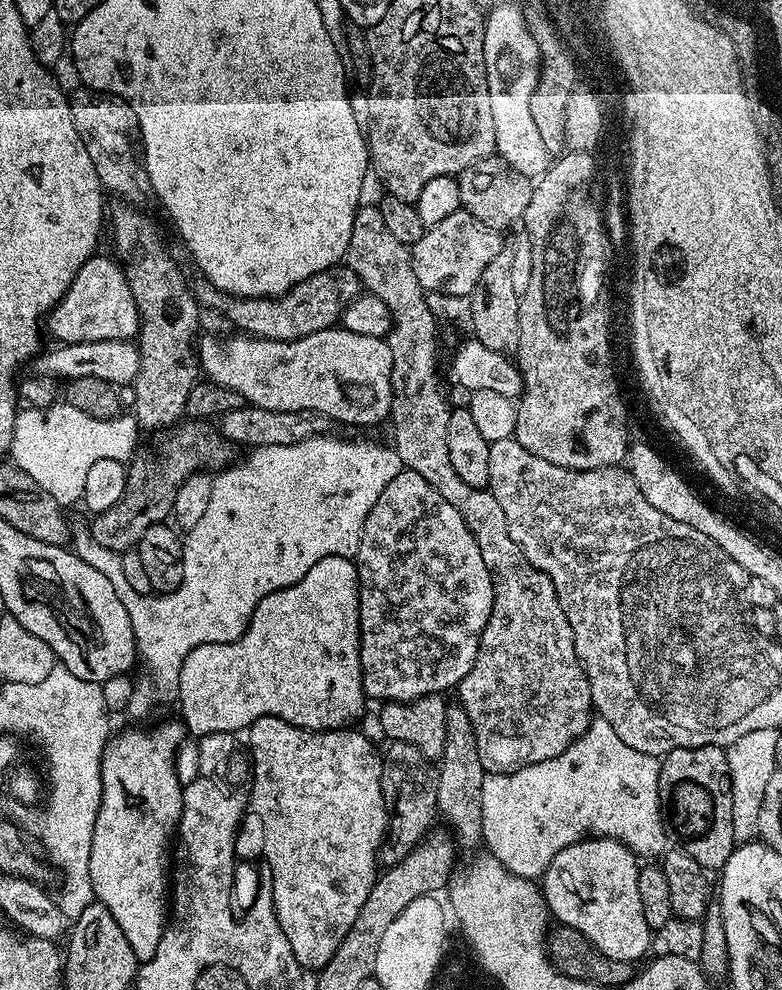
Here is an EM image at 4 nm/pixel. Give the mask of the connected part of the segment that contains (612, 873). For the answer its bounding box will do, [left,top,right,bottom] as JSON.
[542,838,654,961]

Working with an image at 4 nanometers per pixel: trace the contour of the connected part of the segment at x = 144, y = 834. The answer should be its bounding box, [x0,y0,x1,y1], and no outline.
[90,718,184,962]

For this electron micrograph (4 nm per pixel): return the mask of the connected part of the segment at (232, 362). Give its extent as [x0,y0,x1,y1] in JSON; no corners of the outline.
[198,326,392,424]

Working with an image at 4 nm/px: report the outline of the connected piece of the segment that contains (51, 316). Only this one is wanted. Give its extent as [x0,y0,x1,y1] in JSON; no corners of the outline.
[46,255,140,344]

